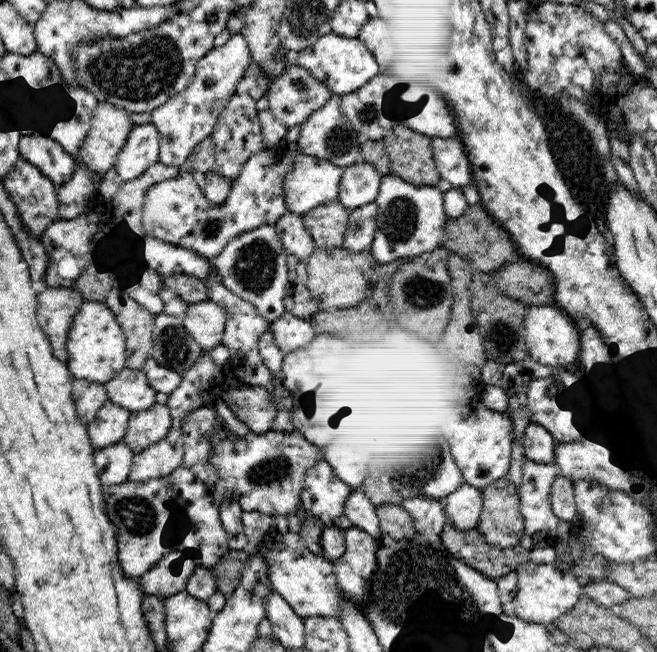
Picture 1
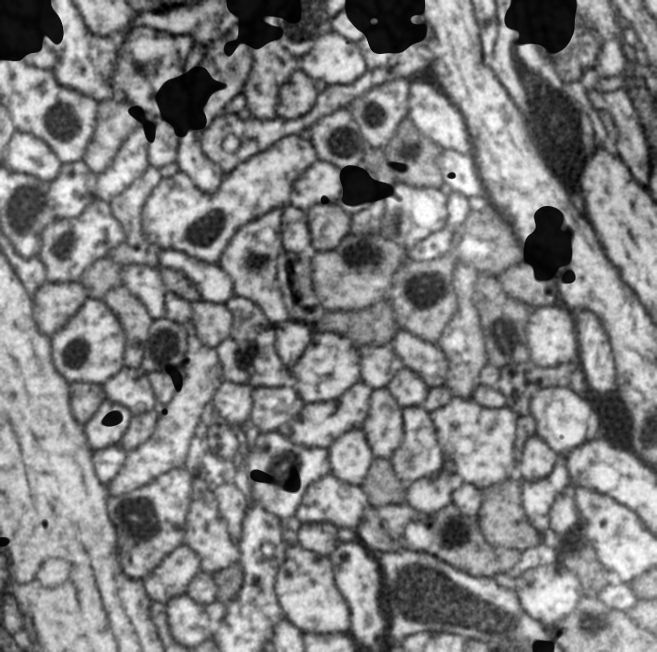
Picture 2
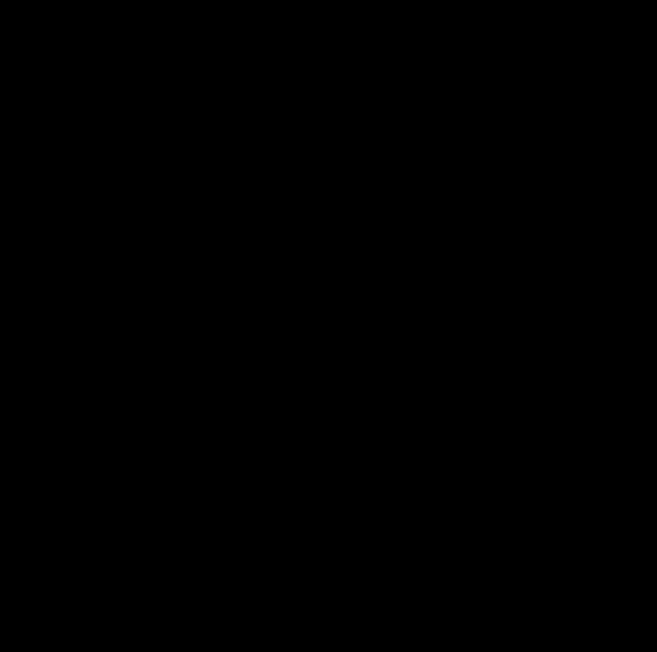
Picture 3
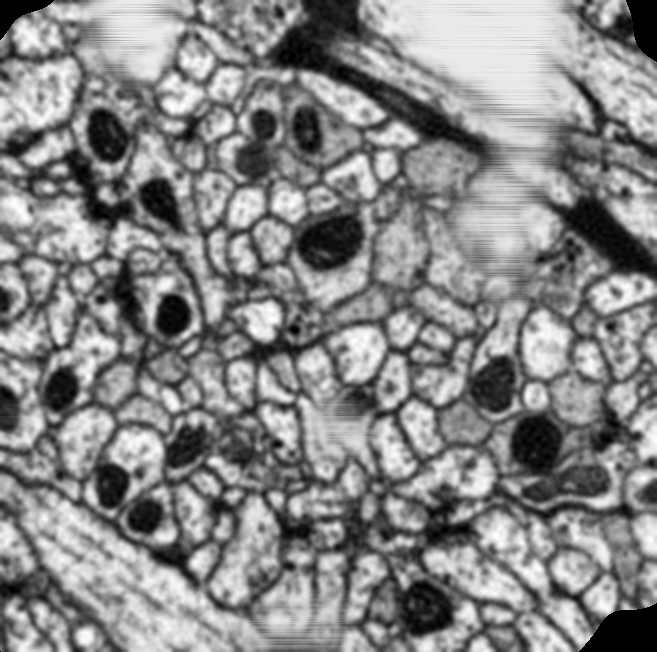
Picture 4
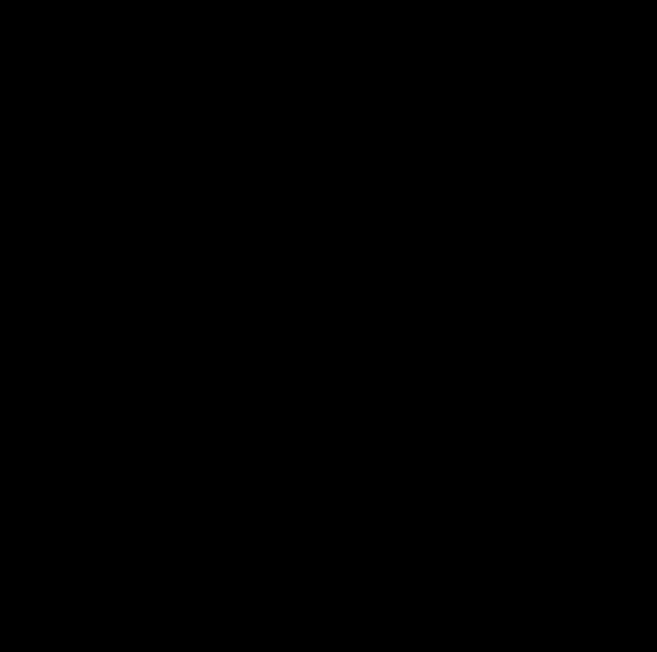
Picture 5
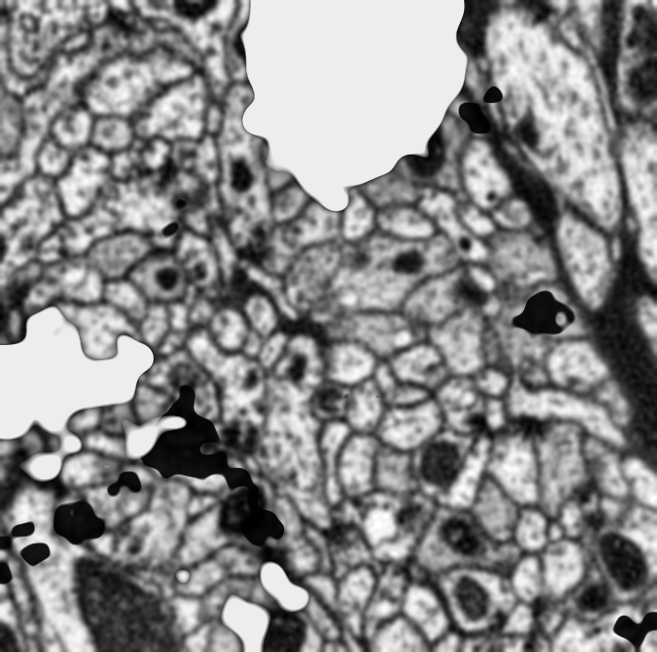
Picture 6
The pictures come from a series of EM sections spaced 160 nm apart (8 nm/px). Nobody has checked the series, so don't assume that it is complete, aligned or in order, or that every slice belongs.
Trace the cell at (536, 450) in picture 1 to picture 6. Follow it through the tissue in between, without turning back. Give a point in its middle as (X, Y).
(530, 534)

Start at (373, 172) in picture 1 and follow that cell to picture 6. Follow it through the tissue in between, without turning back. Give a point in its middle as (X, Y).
(359, 218)

